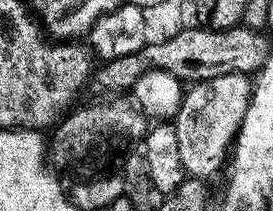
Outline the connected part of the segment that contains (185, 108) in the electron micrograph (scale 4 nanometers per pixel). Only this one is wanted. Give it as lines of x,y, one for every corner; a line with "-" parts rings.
226,73
190,85
183,95
172,126
184,171
190,177
209,178
226,161
230,146
239,132
241,120
248,111
253,89
252,79
241,73

